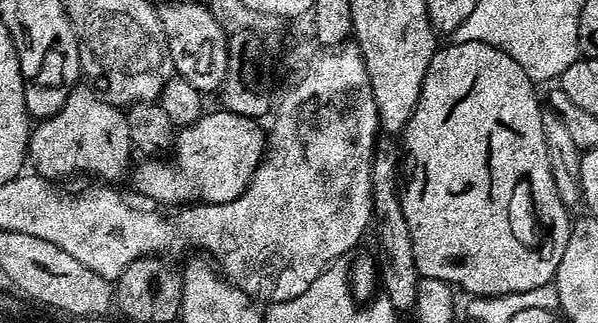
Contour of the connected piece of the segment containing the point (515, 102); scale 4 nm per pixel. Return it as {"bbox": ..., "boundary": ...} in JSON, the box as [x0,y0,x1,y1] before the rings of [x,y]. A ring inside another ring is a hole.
{"bbox":[399,42,570,298],"boundary":[[[453,42],[442,45],[433,54],[415,104],[413,114],[403,131],[405,150],[409,153],[409,179],[403,182],[399,193],[403,216],[407,218],[407,232],[411,232],[411,244],[415,252],[415,268],[421,278],[438,278],[448,282],[458,291],[466,290],[466,295],[479,298],[503,296],[507,293],[521,293],[540,290],[554,281],[559,262],[563,259],[570,232],[570,211],[561,202],[552,178],[551,165],[547,160],[546,141],[543,140],[543,111],[537,103],[535,84],[523,72],[523,68],[507,52],[486,42]]]}

